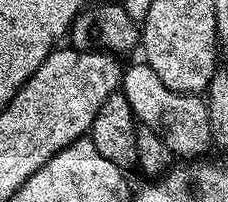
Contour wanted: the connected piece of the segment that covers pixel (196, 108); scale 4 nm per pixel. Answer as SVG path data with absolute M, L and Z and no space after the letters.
M138 63L124 70L121 75L120 93L126 97L133 115L142 126L155 131L167 143L177 159L197 159L211 149L211 119L204 96L195 93L171 91L155 71L144 63Z

